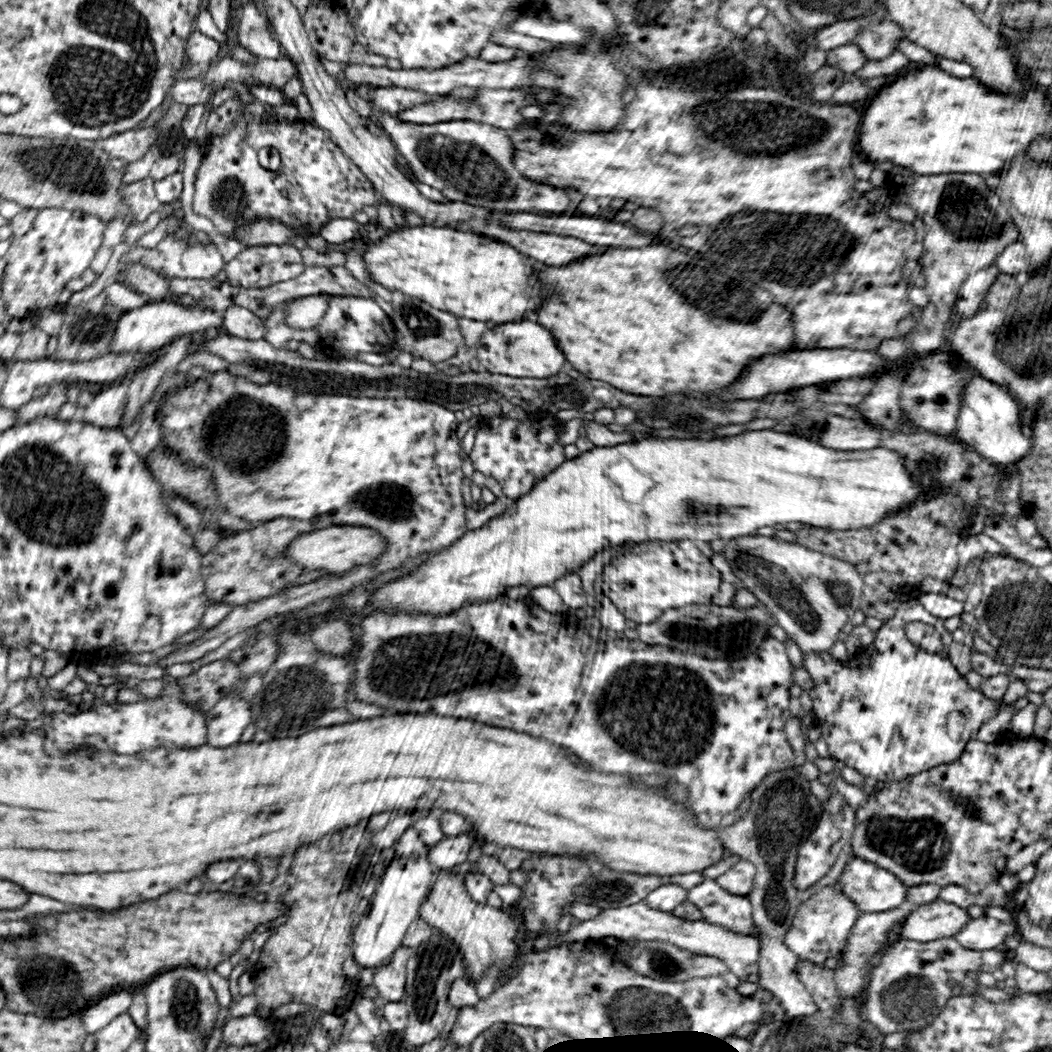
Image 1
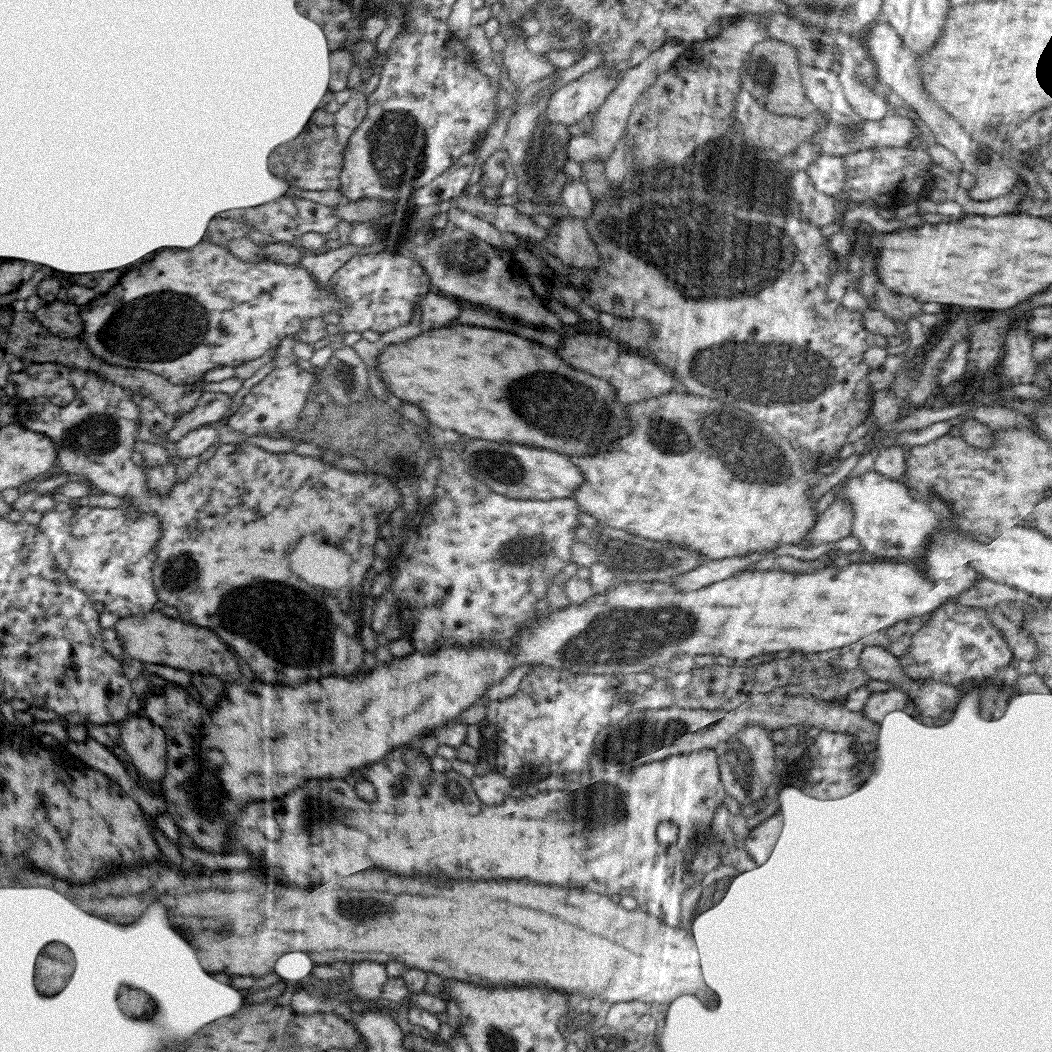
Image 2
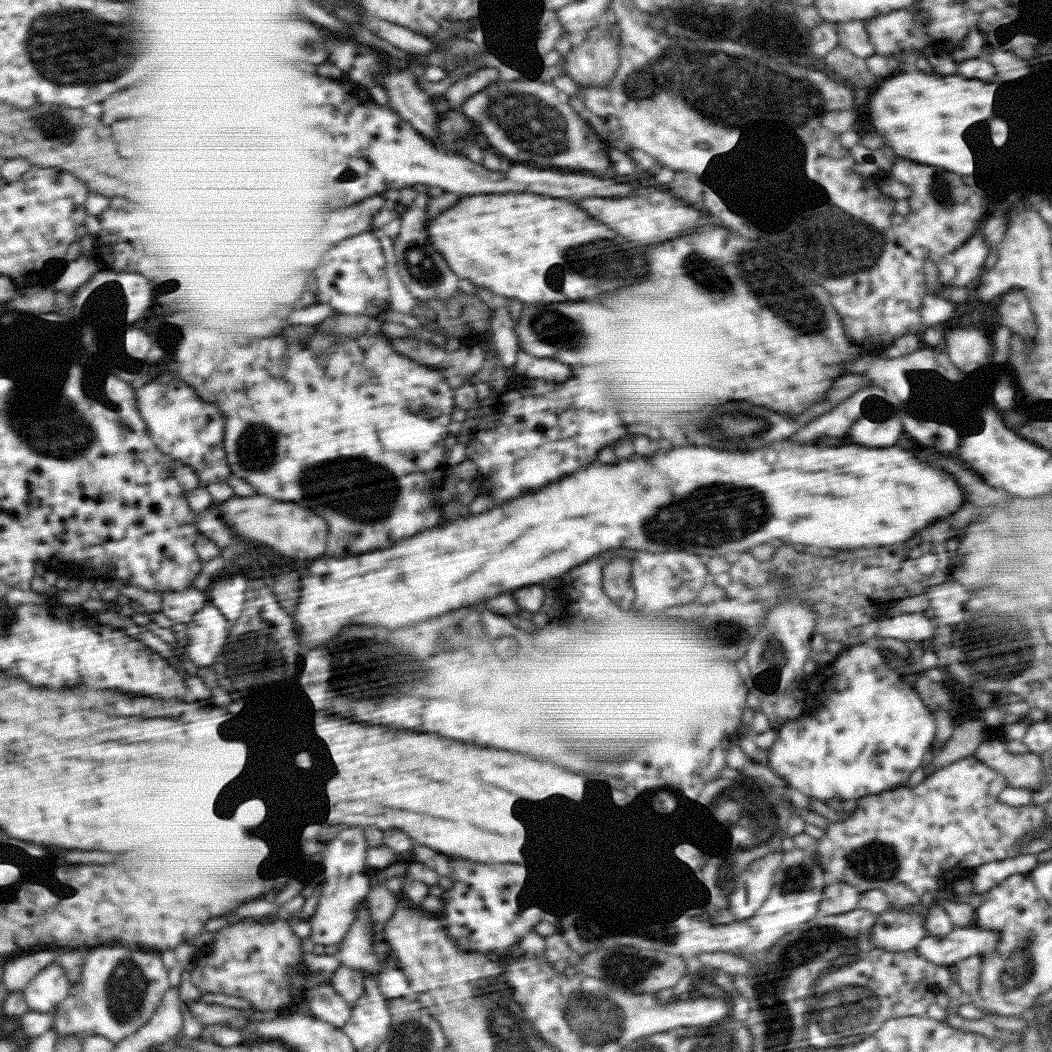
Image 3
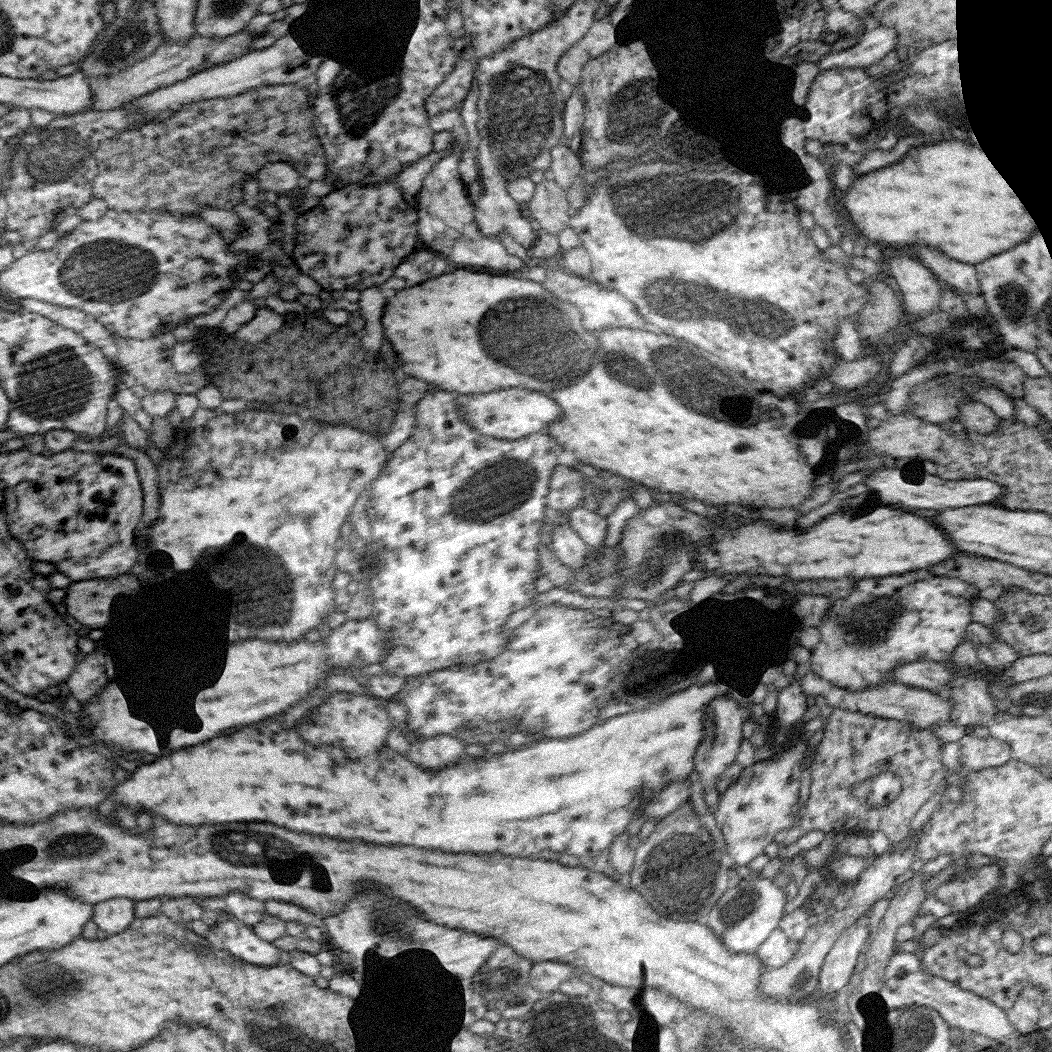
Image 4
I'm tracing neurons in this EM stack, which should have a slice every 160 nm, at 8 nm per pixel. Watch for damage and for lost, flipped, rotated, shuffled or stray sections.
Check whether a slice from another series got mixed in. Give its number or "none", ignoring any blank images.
none

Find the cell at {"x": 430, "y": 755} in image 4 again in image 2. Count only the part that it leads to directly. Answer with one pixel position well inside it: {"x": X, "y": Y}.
{"x": 493, "y": 789}

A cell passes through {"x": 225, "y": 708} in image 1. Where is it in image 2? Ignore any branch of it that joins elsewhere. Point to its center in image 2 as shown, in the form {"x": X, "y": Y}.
{"x": 144, "y": 742}

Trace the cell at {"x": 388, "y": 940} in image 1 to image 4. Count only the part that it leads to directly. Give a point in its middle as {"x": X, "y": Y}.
{"x": 247, "y": 909}

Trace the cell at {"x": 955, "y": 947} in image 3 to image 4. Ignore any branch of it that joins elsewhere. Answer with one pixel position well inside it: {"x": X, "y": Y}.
{"x": 904, "y": 983}

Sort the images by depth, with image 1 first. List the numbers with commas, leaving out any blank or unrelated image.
1, 3, 2, 4

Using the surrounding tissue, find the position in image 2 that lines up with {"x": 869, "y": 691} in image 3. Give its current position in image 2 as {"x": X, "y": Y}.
{"x": 832, "y": 767}

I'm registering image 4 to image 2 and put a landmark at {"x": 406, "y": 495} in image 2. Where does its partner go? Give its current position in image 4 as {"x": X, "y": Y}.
{"x": 374, "y": 449}

